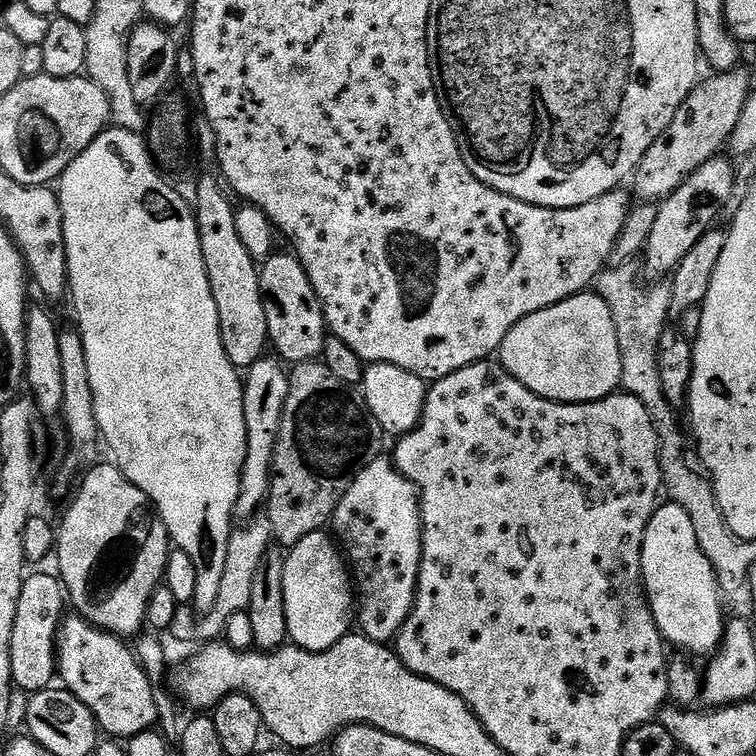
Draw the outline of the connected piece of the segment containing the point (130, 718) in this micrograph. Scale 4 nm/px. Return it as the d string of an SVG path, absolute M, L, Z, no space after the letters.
M79 614L65 615L60 621L60 635L58 637L58 676L63 687L72 692L96 716L96 722L109 737L131 738L149 732L157 727L156 719L162 712L161 705L154 698L154 690L150 678L144 672L135 651L128 648L121 637L105 631L96 624L91 624Z

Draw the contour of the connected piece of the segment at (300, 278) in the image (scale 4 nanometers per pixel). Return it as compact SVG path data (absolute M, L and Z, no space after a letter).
M277 251L268 257L259 265L260 289L262 290L262 298L266 306L266 326L268 327L268 339L271 347L276 350L279 359L289 362L293 365L305 364L307 360L317 359L324 351L324 344L329 338L330 329L327 320L324 319L324 307L320 305L318 294L314 290L314 286L310 282L310 278L306 274L306 270L302 266L302 262L297 260L295 255L289 254L287 251Z

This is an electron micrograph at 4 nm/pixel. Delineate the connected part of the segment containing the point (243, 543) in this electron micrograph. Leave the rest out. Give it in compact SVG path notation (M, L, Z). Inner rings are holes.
M257 514L243 524L245 525L242 527L239 525L233 529L231 538L227 542L225 573L222 574L221 585L218 586L216 603L208 612L199 617L198 624L190 620L189 609L181 606L170 629L170 632L177 638L189 640L195 644L215 641L223 635L225 623L229 620L230 615L247 609L258 565L261 564L264 555L268 553L268 549L273 547L274 537L267 514Z

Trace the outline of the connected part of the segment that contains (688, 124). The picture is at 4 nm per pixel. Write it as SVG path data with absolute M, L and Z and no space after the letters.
M739 66L728 72L716 72L710 75L712 77L709 80L701 79L694 91L686 98L686 102L682 102L682 106L674 114L670 126L666 126L666 130L662 130L662 134L653 142L650 150L646 150L642 162L636 167L634 181L636 180L636 192L640 195L641 201L663 201L665 196L678 190L678 186L682 186L682 182L686 182L686 178L690 174L694 174L694 170L698 170L698 166L702 166L707 160L714 158L723 149L738 124L738 119L742 115L742 106L746 106L748 93L754 88L754 84L744 68L744 66Z

